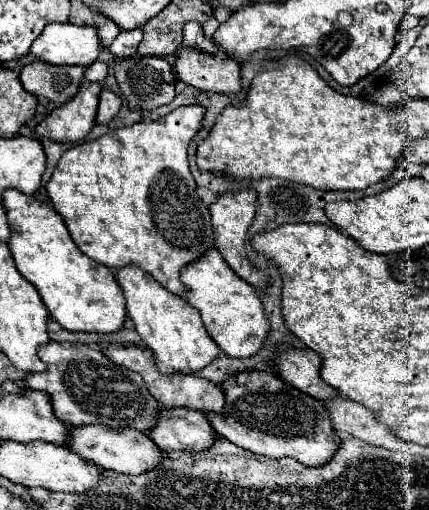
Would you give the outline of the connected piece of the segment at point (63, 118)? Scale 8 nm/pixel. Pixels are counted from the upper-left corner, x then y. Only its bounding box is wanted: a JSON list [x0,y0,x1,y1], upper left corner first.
[35,82,101,142]

